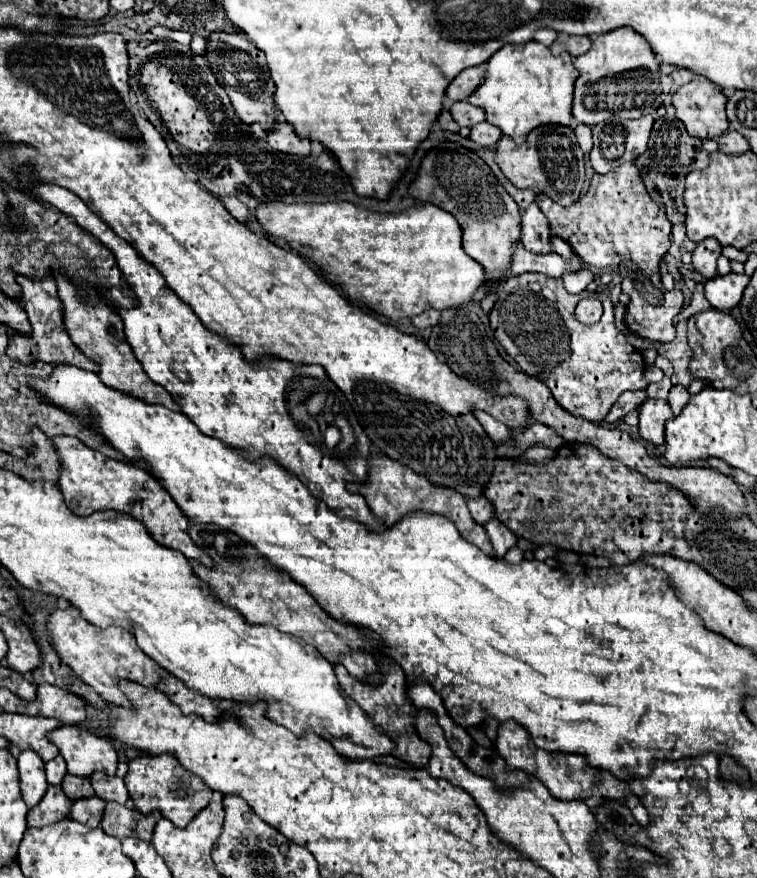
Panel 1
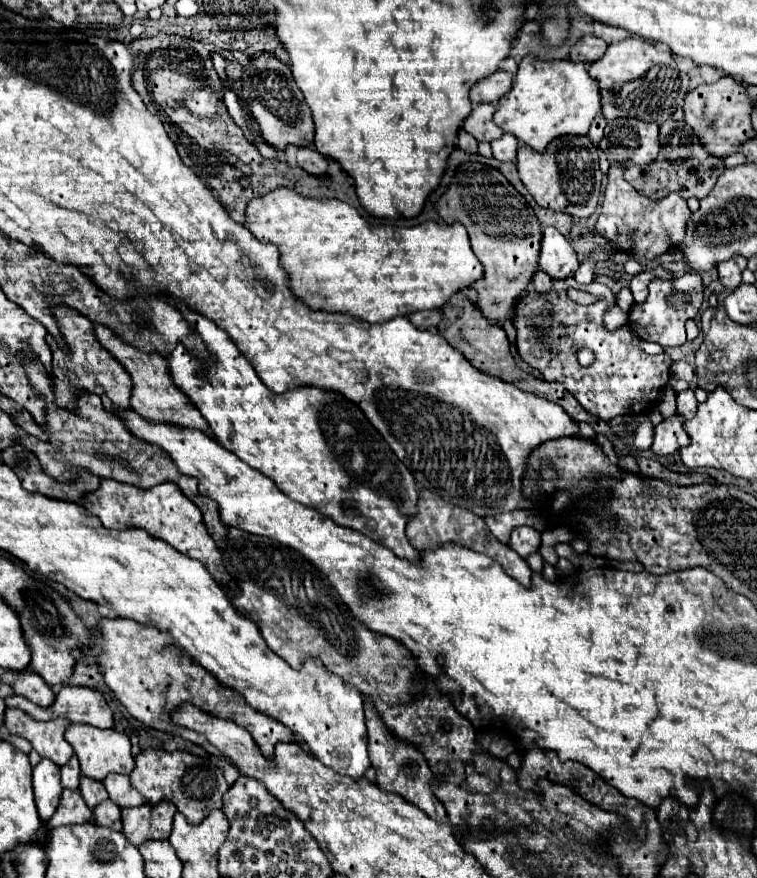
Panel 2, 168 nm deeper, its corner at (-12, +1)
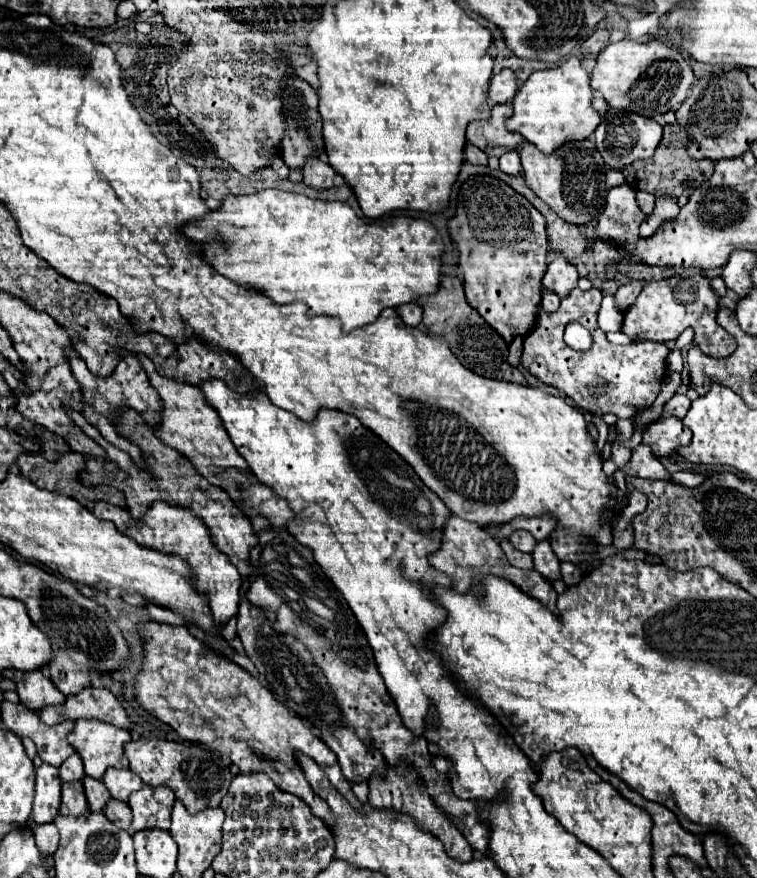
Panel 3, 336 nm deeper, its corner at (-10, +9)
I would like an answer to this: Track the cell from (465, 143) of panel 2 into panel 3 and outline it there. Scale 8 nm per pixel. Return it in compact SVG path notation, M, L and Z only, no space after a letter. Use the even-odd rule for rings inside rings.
M473 145L465 147L465 159L469 163L475 163L475 165L487 165L487 155L483 155L483 151L479 147L473 147Z

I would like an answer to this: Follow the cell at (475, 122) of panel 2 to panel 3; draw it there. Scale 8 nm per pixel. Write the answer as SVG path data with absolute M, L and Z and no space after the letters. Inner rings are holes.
M495 105L489 121L473 121L467 127L467 141L479 147L489 157L501 157L511 149L517 149L525 139L517 133L507 131L505 119L511 117L511 105ZM507 147L507 149L497 149Z

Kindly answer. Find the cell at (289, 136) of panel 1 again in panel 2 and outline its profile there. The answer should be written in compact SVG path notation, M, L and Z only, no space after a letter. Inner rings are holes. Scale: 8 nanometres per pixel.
M299 147L297 149L297 165L303 167L311 175L325 175L327 173L327 161L325 157L309 147Z

